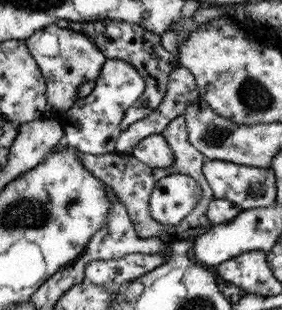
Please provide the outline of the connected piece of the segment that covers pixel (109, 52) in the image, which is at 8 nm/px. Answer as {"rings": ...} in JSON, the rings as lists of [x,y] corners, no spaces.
{"rings":[[[66,19],[55,20],[54,25],[76,31],[90,37],[96,43],[98,51],[102,52],[106,59],[124,60],[130,63],[132,67],[136,68],[136,72],[142,80],[144,80],[144,92],[140,94],[138,100],[128,107],[125,111],[125,116],[120,121],[120,130],[123,131],[128,128],[130,124],[145,118],[164,96],[167,85],[167,76],[172,68],[176,68],[179,64],[177,57],[170,52],[167,52],[162,45],[160,45],[160,36],[148,29],[144,29],[138,23],[128,23],[120,20],[97,20],[95,22],[74,22]]]}

